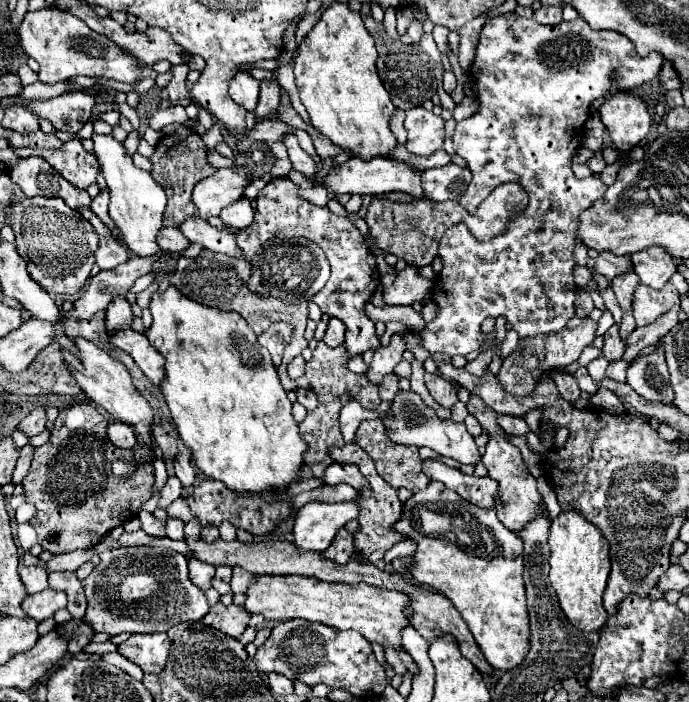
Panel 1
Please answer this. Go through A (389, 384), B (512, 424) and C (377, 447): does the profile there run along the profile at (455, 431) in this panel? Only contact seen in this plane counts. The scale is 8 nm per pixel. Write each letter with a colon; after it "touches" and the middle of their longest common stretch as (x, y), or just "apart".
A: touches (394, 395)
B: apart
C: touches (391, 439)

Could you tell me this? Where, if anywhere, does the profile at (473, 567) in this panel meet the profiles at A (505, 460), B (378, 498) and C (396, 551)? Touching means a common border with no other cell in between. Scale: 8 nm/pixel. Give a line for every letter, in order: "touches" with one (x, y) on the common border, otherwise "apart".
A: touches (504, 523)
B: touches (396, 521)
C: touches (415, 545)

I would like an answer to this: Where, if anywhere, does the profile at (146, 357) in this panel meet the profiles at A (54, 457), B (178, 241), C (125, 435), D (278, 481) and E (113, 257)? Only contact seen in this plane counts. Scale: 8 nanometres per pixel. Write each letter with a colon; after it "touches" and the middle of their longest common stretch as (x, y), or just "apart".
A: apart
B: apart
C: apart
D: touches (159, 353)
E: apart

